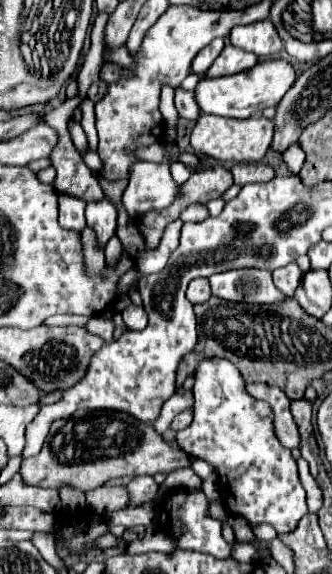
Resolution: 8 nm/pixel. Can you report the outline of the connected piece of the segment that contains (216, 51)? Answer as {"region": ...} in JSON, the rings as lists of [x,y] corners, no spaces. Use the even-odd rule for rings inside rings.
{"region":[[[216,38],[214,42],[210,42],[210,44],[194,58],[194,62],[192,62],[192,72],[194,72],[194,74],[204,74],[204,72],[212,66],[212,62],[220,56],[222,48],[224,48],[224,40],[222,40],[222,38]]]}

